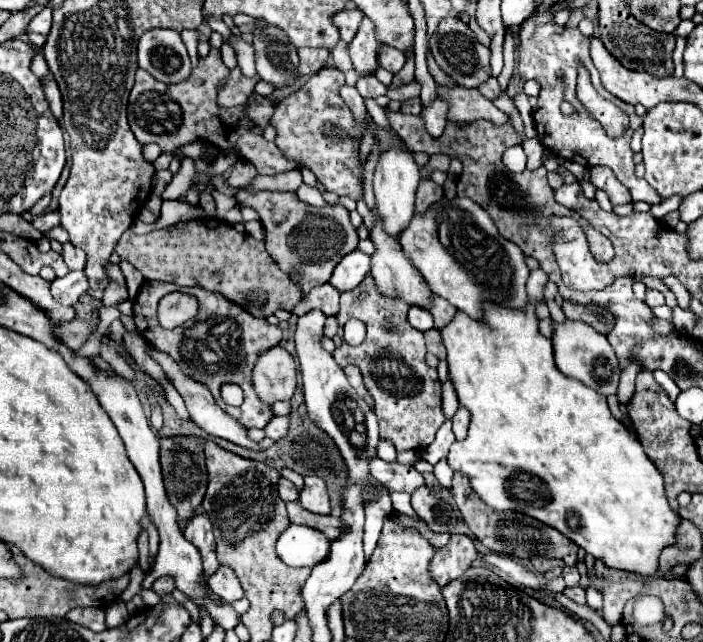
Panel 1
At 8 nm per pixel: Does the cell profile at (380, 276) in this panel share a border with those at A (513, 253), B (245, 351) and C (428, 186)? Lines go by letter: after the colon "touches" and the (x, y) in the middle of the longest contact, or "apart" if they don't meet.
A: touches (415, 267)
B: apart
C: apart

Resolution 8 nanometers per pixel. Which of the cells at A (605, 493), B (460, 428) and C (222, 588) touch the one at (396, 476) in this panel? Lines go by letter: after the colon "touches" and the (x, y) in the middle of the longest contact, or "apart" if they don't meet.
A: apart
B: apart
C: apart

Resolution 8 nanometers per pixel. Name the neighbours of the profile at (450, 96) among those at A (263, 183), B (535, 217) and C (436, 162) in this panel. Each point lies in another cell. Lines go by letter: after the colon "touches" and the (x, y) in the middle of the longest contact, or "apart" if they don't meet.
A: apart
B: touches (477, 120)
C: apart

